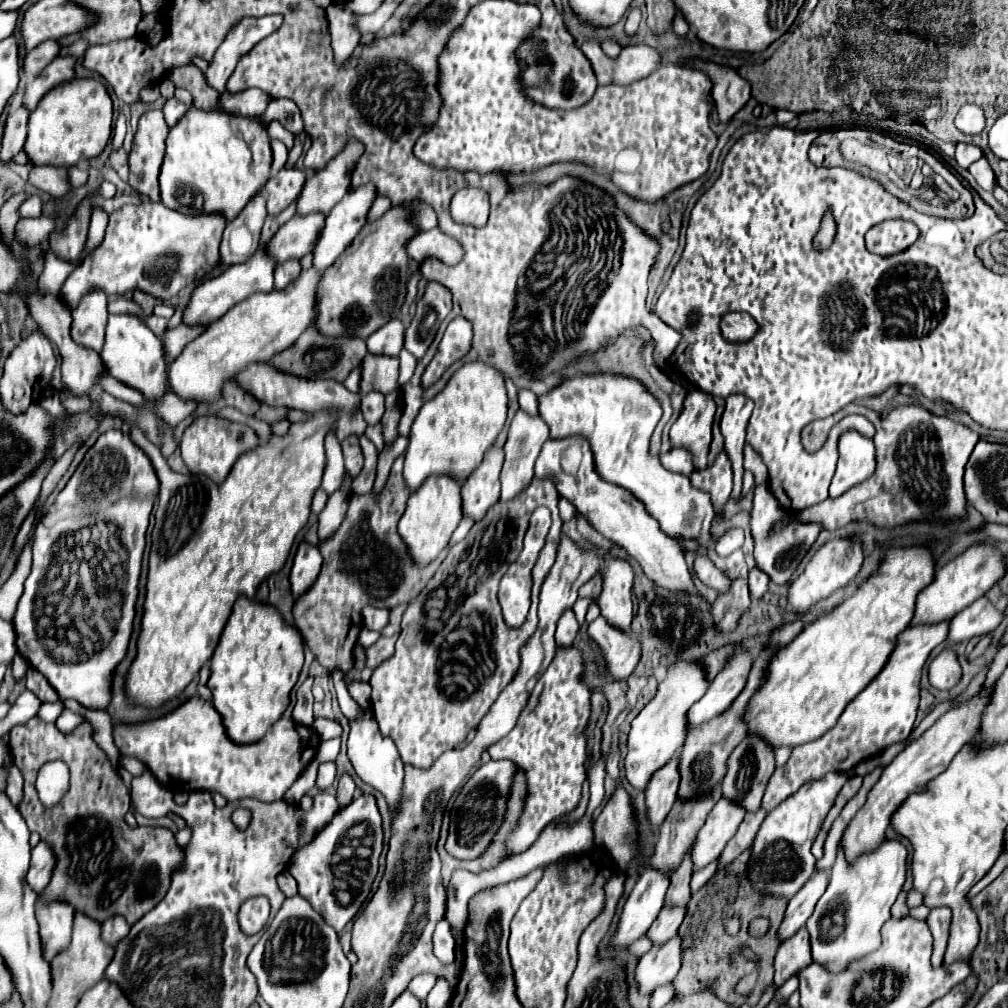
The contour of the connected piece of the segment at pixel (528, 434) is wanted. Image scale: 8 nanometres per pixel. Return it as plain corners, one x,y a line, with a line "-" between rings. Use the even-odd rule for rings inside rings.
518,410
514,420
510,422
510,430
508,430
508,442
504,446
504,466
502,466
502,494
500,494
500,502
508,502
512,500
516,494
520,494
524,488
528,488
528,484
534,478
534,462
542,450
542,444
548,438
548,426
540,416
528,416
526,412

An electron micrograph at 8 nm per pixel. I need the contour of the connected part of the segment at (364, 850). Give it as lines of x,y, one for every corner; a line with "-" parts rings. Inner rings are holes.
360,794
354,802
340,808
334,818
312,838
312,842
304,844
292,856
292,876
298,878
300,894
312,904
312,908
324,916
328,926
340,932
360,910
364,900
370,894
372,882
378,874
378,858
382,854
384,830
382,816
376,806
374,794
-
350,862
352,870
342,868
342,864
-
344,880
350,882
350,904
342,906
334,894
334,882

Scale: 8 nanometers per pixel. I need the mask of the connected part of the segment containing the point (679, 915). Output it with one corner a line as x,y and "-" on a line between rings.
662,908
658,918
646,932
646,936
652,940
652,946
662,946
664,942
668,942
668,938
674,938
684,914
686,908

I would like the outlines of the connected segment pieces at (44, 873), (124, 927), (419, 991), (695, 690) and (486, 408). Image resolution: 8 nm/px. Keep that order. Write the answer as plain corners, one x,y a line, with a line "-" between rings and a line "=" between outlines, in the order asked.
40,842
36,848
32,848
32,862
26,878
32,890
40,894
46,888
52,876
52,868
54,868
54,854
46,842
=
114,916
114,918
108,918
104,924
102,924
102,940
110,946
116,946
116,942
120,942
126,934
130,932
130,926
124,922
122,916
=
420,974
420,976
412,978
412,982
408,984
408,990
424,1002
426,996
428,996
428,992
434,986
434,980
436,980
436,976
432,976
432,974
=
676,662
668,668
668,676
658,686
656,696
640,710
640,714
630,724
628,754
624,760
624,768
626,780
636,790
644,790
650,776
658,768
662,768
676,754
676,750
680,750
686,730
686,712
694,702
698,702
706,694
706,690
708,682
704,680
704,672
700,670
700,666
692,662
=
484,362
464,364
442,392
420,408
406,450
404,480
410,492
418,490
430,476
450,476
464,482
476,466
480,466
484,452
494,444
506,422
506,386
500,372

